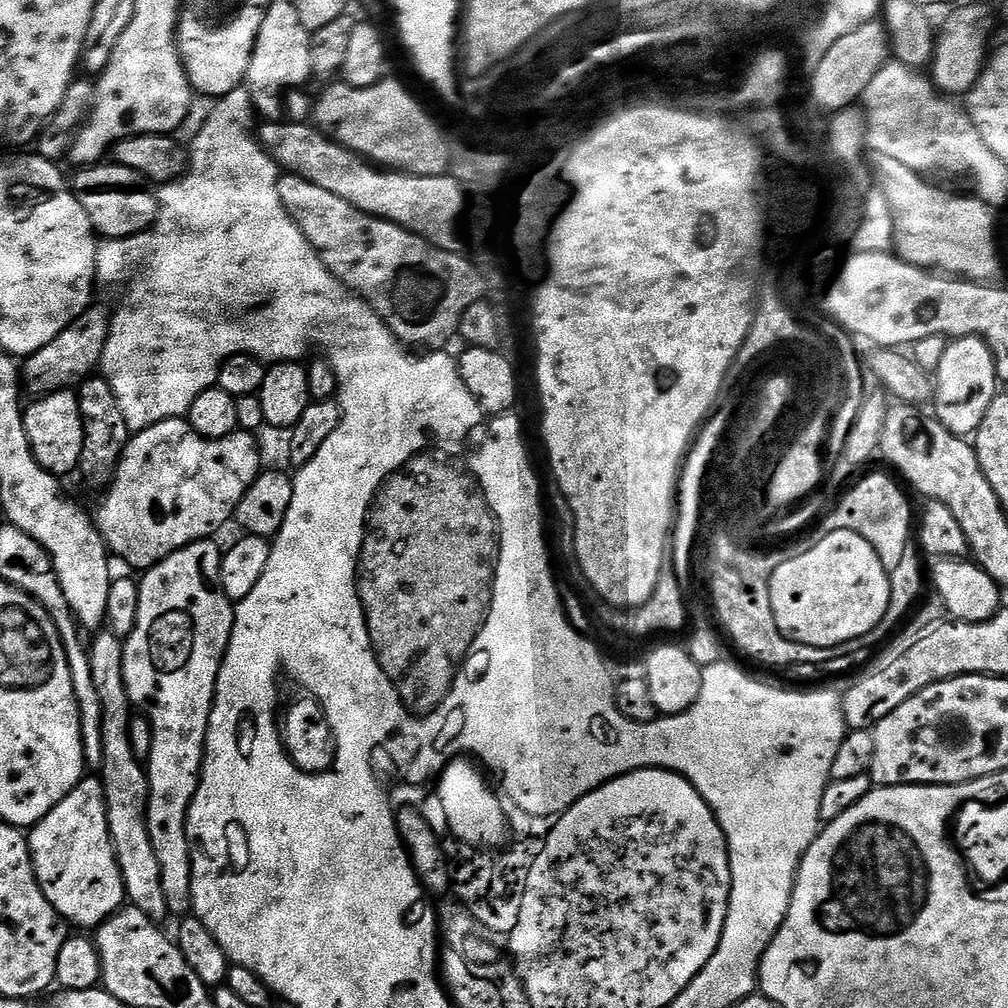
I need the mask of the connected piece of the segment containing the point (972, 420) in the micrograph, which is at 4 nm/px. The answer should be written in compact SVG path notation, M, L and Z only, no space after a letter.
M962 336L948 345L942 362L934 373L934 415L942 426L946 426L956 436L965 438L975 433L976 427L986 418L990 402L998 395L996 359L986 341L979 336Z

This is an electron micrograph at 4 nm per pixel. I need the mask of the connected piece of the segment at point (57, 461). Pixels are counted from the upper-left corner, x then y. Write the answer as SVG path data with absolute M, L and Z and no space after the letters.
M75 391L52 392L49 396L41 396L31 402L32 405L24 408L24 425L26 426L26 438L32 447L34 458L46 471L51 472L57 478L64 478L67 472L75 473L80 466L82 438L84 437L84 419L78 410Z

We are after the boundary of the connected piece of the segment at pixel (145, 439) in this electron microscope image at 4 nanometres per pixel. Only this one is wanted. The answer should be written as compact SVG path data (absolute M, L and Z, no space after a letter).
M184 418L163 420L135 433L124 445L124 453L120 455L120 462L107 485L108 493L100 509L94 512L94 523L108 545L109 553L115 559L117 556L125 560L132 568L147 570L195 540L215 537L215 532L235 517L236 507L262 471L255 438L251 431L237 430L226 438L207 440Z

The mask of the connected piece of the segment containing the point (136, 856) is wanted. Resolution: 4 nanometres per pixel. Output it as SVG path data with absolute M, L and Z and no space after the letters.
M107 630L97 631L93 636L96 637L90 640L90 643L87 645L87 650L88 657L90 658L90 674L94 678L94 690L98 690L98 702L102 702L102 762L98 769L98 779L104 786L104 801L106 802L106 818L108 819L110 838L112 839L112 845L116 851L116 861L118 862L120 873L122 874L124 894L127 903L142 911L143 914L146 914L147 918L155 922L160 922L163 916L167 917L169 915L169 911L166 906L166 896L162 894L162 874L158 870L158 857L154 855L154 846L150 846L150 830L148 828L148 773L145 765L134 754L134 746L130 746L130 722L134 715L134 709L132 701L128 698L128 687L124 681L124 640Z

